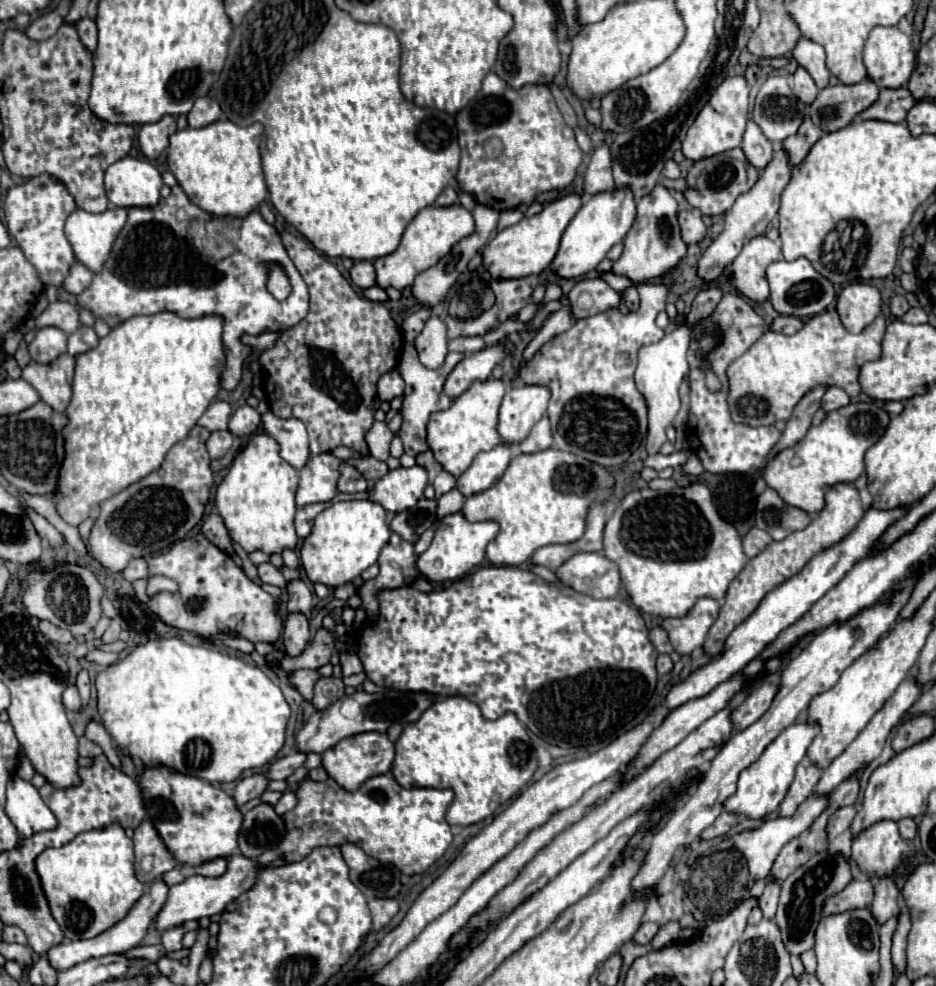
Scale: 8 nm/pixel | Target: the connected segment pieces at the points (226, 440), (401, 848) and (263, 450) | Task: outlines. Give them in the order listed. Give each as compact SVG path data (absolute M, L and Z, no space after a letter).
M213 431L211 437L207 439L207 451L211 459L221 459L233 443L233 435L229 431Z
M391 773L377 775L365 781L355 793L345 791L333 779L315 783L305 779L297 789L297 807L283 815L287 823L287 835L283 843L259 857L261 867L283 857L285 861L299 861L307 857L315 847L355 843L367 855L393 863L405 875L423 873L429 869L451 845L451 827L445 821L445 811L453 801L451 789L403 789Z
M255 435L241 453L233 459L229 473L219 483L215 493L215 505L223 517L229 535L247 553L263 551L267 555L283 553L297 547L295 535L295 491L299 485L299 471L293 469L279 455L277 441L267 435Z

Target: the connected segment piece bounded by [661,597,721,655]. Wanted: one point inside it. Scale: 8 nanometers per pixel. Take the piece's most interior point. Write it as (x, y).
(687, 633)

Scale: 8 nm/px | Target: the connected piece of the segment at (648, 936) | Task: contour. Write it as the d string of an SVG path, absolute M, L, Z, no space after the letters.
M641 923L641 927L635 931L633 941L635 943L651 943L651 939L657 935L659 927L655 923Z

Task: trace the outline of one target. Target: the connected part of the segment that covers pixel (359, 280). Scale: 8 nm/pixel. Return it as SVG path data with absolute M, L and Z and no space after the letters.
M357 261L349 273L351 273L351 281L361 289L375 285L375 269L371 261Z

